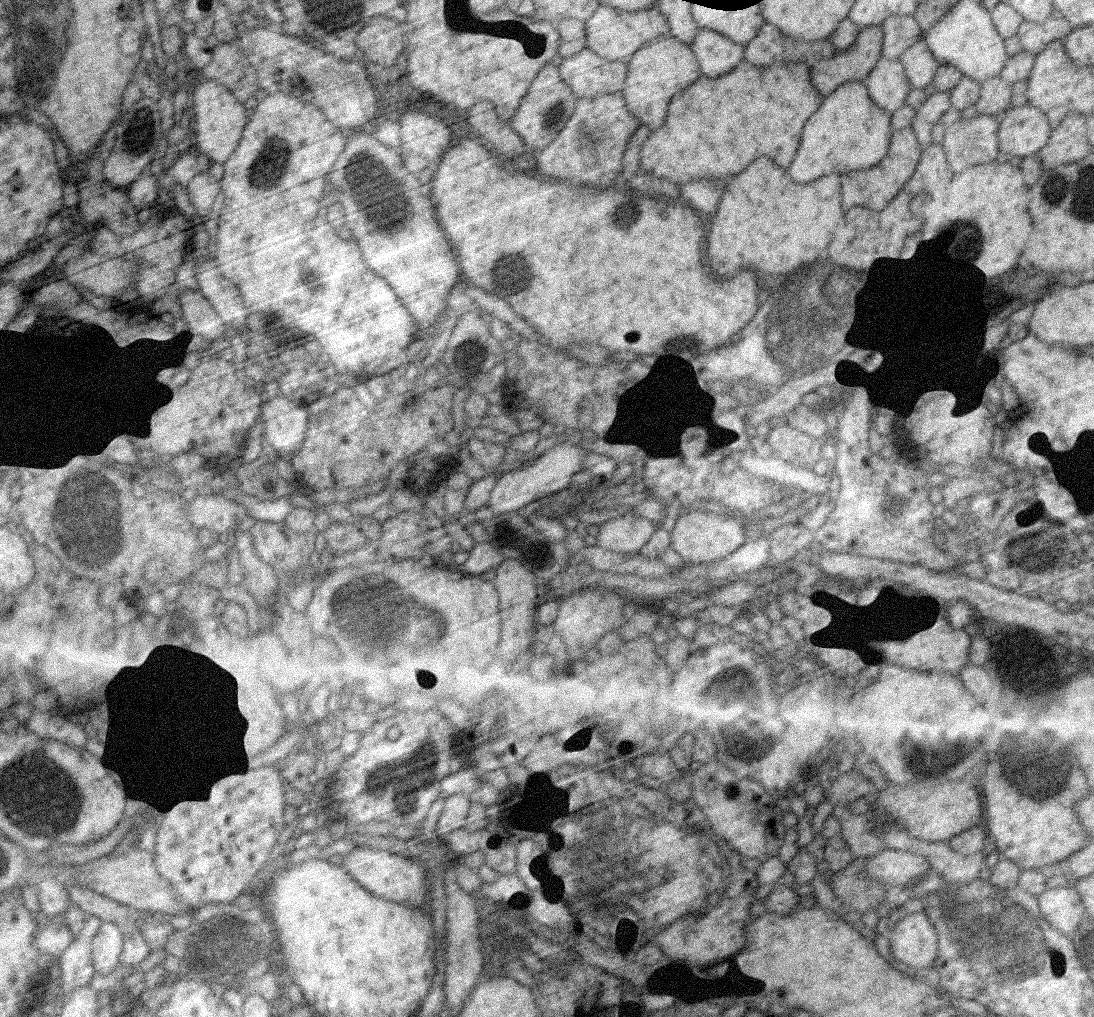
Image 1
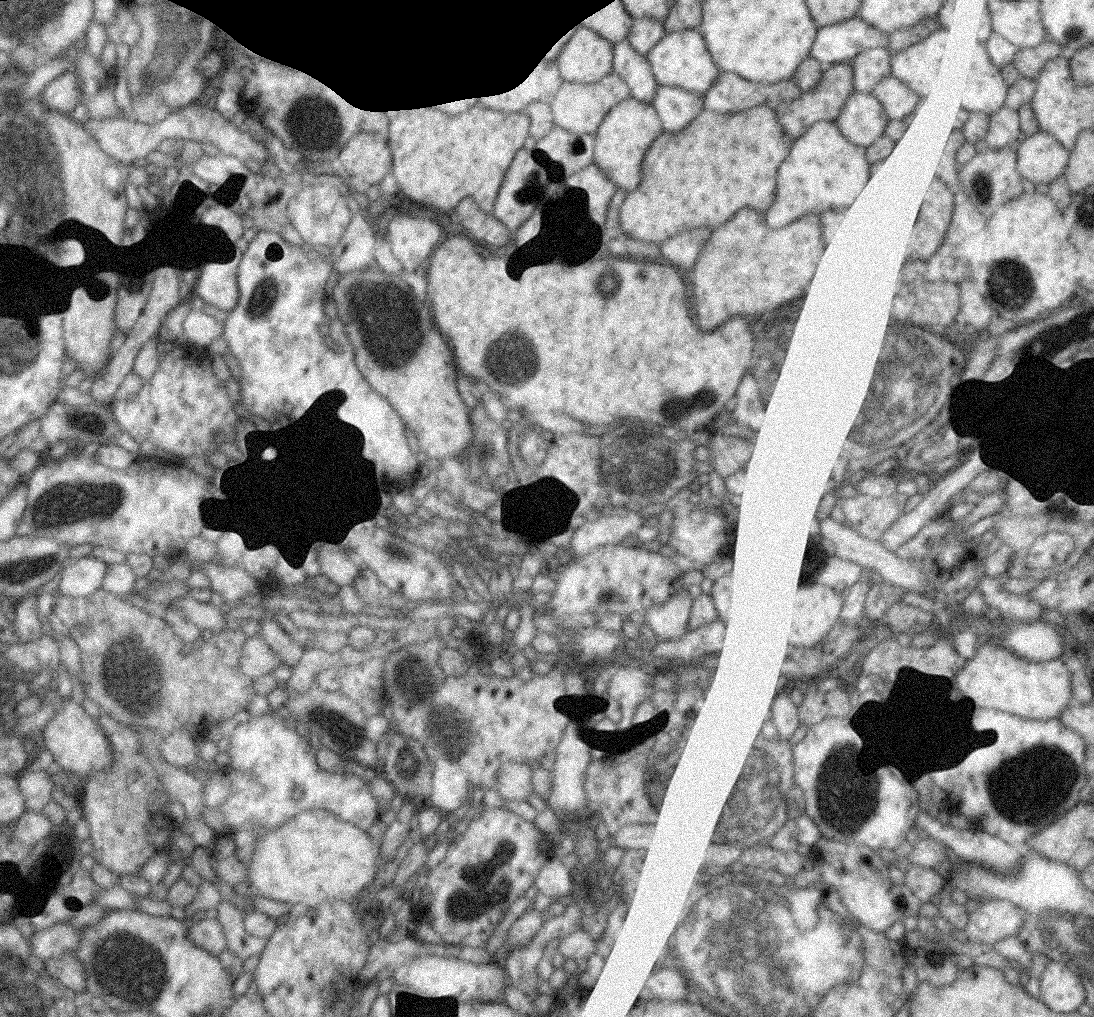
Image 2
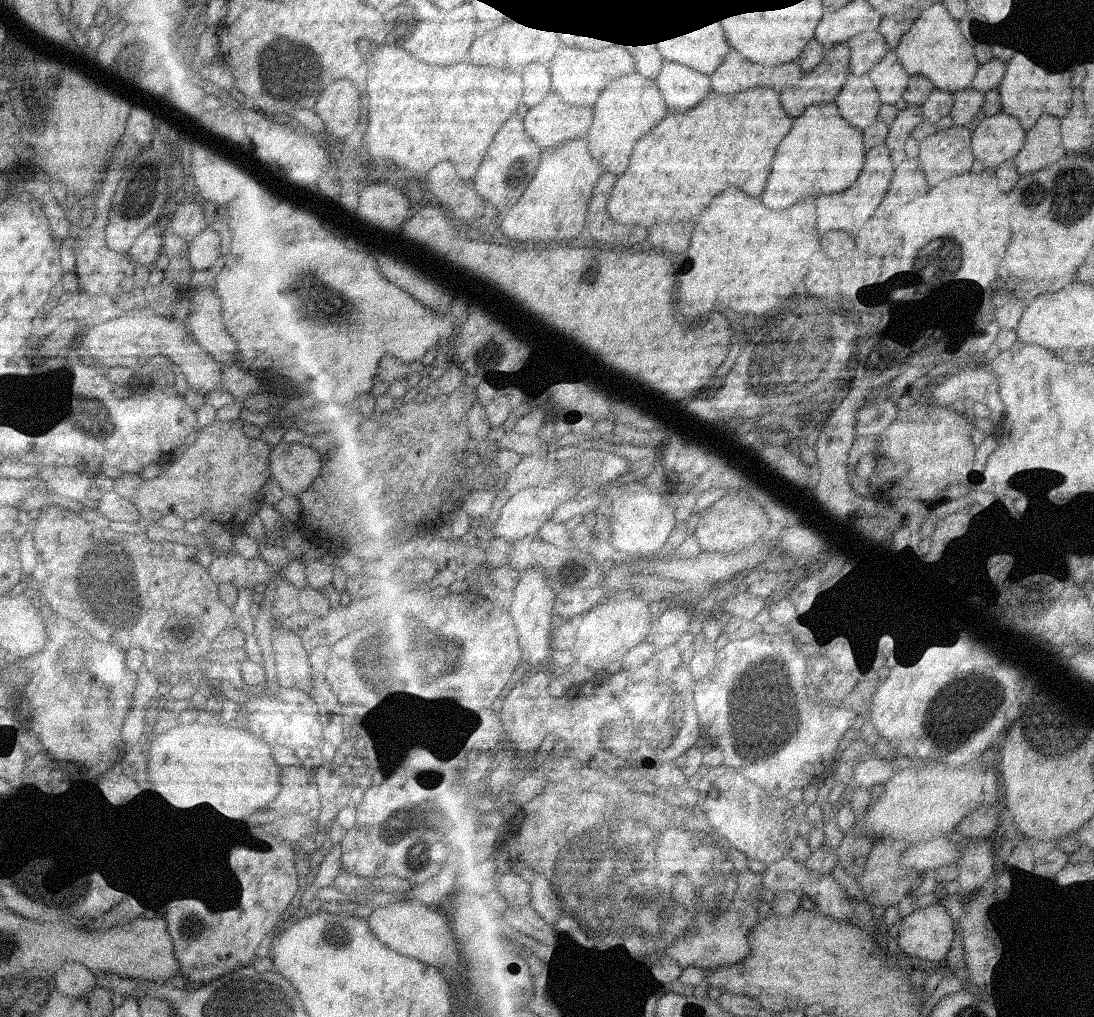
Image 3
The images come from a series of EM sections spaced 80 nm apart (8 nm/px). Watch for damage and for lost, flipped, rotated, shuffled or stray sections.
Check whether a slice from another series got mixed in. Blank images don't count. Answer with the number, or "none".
none

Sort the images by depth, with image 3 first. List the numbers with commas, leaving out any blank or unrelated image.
3, 1, 2

